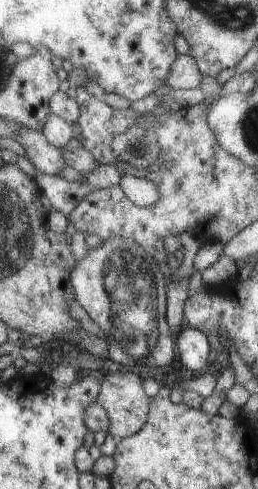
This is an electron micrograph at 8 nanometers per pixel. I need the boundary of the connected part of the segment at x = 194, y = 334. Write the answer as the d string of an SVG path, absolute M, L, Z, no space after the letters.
M183 325L177 338L177 359L189 370L189 373L199 375L206 369L206 359L209 353L207 337L197 328Z

